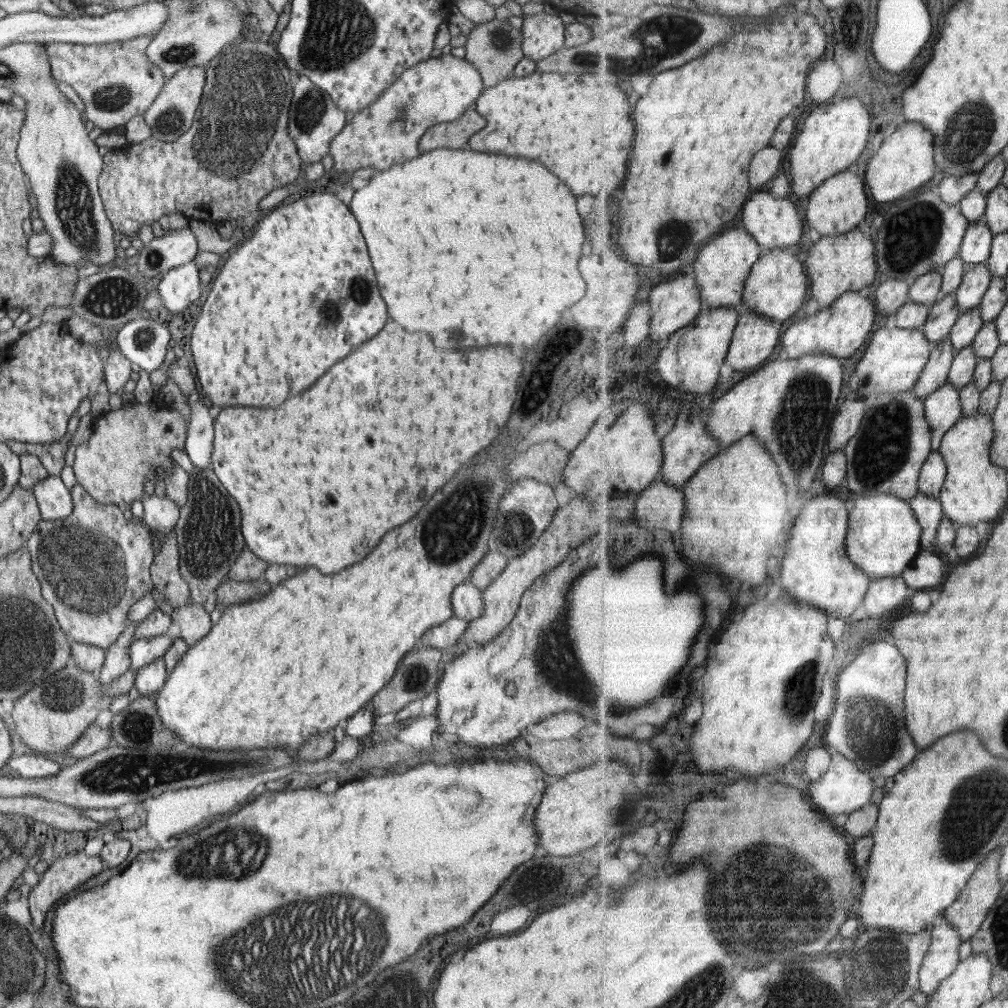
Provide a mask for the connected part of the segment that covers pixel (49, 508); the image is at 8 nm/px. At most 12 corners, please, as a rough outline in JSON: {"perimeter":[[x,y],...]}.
{"perimeter":[[60,476],[33,486],[44,521],[72,512],[70,490]]}

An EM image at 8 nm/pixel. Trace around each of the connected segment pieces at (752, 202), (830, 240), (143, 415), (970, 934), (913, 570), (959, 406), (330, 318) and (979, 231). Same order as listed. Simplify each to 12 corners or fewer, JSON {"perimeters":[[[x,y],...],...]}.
{"perimeters":[[[756,191],[744,227],[768,249],[796,248],[804,220],[791,198]],[[859,228],[824,235],[806,265],[821,310],[880,274]],[[159,399],[97,415],[77,483],[100,503],[140,499],[178,465],[187,420]],[[992,852],[943,919],[966,941],[982,930],[1005,889]],[[923,550],[903,574],[914,589],[946,578],[946,562]],[[953,382],[925,399],[933,447],[967,416]],[[332,193],[238,239],[192,331],[216,406],[278,406],[384,328]],[[983,220],[972,223],[961,257],[988,263],[996,233]]]}

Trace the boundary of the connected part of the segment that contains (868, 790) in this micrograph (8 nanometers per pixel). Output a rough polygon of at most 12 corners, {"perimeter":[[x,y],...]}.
{"perimeter":[[834,750],[830,772],[810,783],[831,816],[874,800],[876,777]]}

